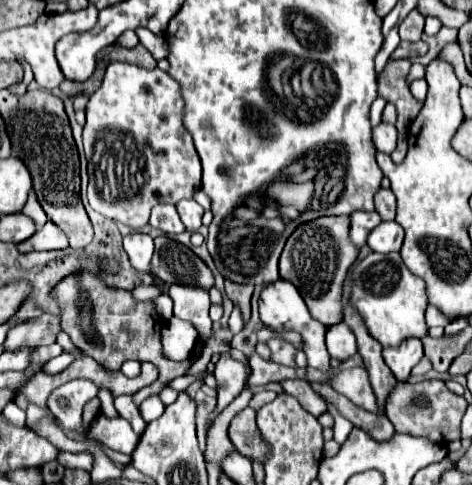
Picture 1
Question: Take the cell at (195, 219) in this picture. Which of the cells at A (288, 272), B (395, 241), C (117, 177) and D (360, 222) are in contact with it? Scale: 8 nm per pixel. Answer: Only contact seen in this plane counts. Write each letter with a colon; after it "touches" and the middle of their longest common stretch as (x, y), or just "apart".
A: apart
B: apart
C: touches (183, 198)
D: apart

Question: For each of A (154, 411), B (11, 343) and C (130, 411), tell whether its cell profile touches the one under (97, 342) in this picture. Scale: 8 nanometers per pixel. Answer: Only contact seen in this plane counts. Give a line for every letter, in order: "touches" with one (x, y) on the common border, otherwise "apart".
A: touches (147, 398)
B: touches (59, 322)
C: touches (134, 402)

